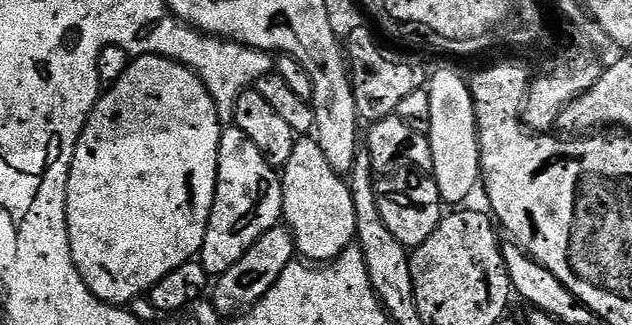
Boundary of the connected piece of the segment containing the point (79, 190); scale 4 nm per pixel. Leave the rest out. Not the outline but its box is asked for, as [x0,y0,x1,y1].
[66,56,222,306]

